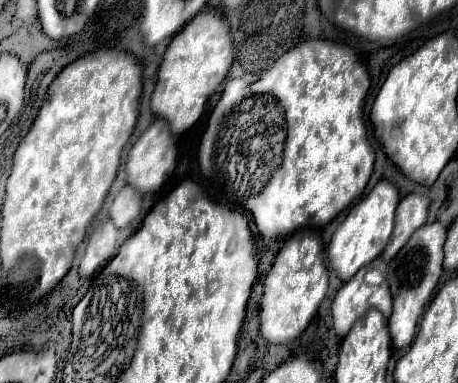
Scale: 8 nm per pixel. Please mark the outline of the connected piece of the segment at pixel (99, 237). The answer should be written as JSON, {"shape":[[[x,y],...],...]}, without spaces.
{"shape":[[[112,221],[100,223],[86,243],[86,251],[80,263],[80,277],[88,279],[94,275],[100,267],[104,267],[114,255],[116,255],[116,243],[118,243],[118,229]]]}

